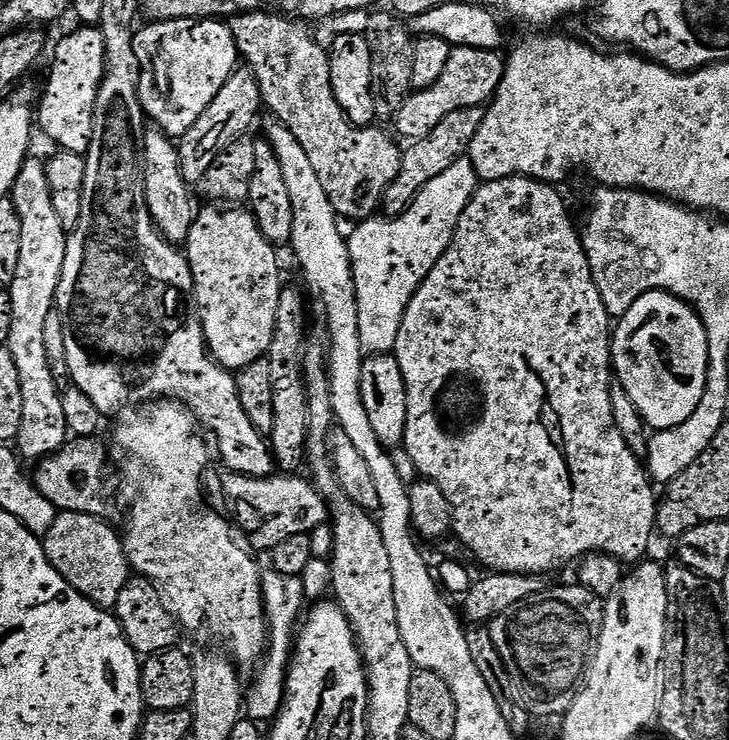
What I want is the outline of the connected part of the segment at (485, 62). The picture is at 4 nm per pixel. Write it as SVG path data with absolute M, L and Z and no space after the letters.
M479 48L451 49L451 56L446 62L446 68L442 76L428 89L413 91L406 98L402 110L394 117L396 128L405 136L405 141L415 142L426 138L446 114L454 114L454 110L463 108L478 108L487 105L495 96L498 86L504 77L505 61L496 57L497 53L492 50L483 54Z

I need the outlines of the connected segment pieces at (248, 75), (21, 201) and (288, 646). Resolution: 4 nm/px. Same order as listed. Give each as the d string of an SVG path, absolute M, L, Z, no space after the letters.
M247 66L237 67L229 80L224 83L222 90L214 94L214 102L206 106L202 118L186 130L186 134L179 137L178 147L180 149L180 165L185 182L189 186L196 186L203 181L206 170L210 170L212 159L224 151L234 140L241 139L244 132L256 120L256 115L262 112L262 101L260 98L260 87L251 68Z
M26 160L25 164L28 168L22 166L16 185L10 193L10 198L16 204L18 214L22 218L22 258L18 274L14 274L10 285L12 312L20 312L20 296L30 296L30 292L38 292L40 296L58 292L68 249L69 233L62 226L62 218L58 218L58 210L54 210L48 169L40 172L45 161L36 164L36 172L32 172L32 164Z
M280 575L278 577L278 598L284 598L282 604L274 608L274 614L269 614L269 647L265 660L261 663L262 670L256 678L254 693L247 695L245 713L249 719L264 724L273 721L280 713L284 700L284 690L287 688L287 672L294 648L294 626L306 598L305 581L299 576Z

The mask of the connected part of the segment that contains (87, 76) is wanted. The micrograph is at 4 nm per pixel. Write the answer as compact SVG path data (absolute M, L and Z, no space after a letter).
M76 26L69 36L60 40L56 48L56 88L48 84L44 96L48 99L48 125L44 132L63 151L74 152L77 148L86 148L92 141L92 118L96 114L96 99L100 83L104 80L104 65L108 59L103 31L96 26Z

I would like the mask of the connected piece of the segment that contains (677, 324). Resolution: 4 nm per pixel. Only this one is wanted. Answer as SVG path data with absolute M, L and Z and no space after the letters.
M648 292L642 298L638 298L638 302L634 302L634 306L630 306L630 310L626 310L626 314L619 317L618 323L615 325L612 333L612 366L615 379L626 390L626 394L630 394L630 399L634 402L634 406L638 406L638 410L649 429L659 430L676 427L679 423L685 422L694 414L695 407L702 399L703 391L706 388L706 374L708 373L708 335L696 309L670 292Z

